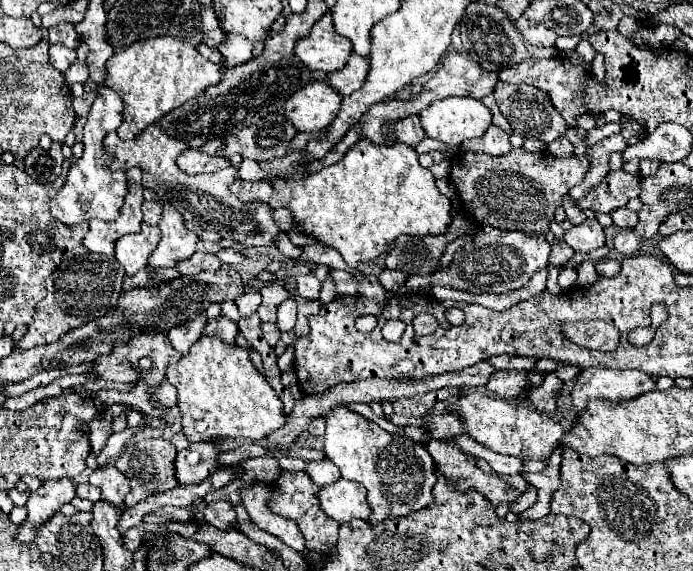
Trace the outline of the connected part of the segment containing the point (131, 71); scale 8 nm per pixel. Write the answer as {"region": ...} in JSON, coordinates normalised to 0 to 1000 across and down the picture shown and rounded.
{"region":[[[250,63],[212,67],[189,77],[180,88],[169,88],[157,102],[154,123],[154,147],[172,161],[180,186],[177,217],[169,224],[169,238],[175,245],[195,242],[206,224],[227,214],[227,207],[235,207],[244,193],[253,193],[273,172],[281,172],[296,154],[322,140],[319,116],[296,105],[281,81]]]}

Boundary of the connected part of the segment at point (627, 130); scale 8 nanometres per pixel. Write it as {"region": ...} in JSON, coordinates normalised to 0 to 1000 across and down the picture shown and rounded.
{"region":[[[899,203],[899,210],[896,210],[896,235],[908,245],[908,252],[919,252],[922,245],[931,242],[928,224],[919,221],[919,214],[908,203]]]}

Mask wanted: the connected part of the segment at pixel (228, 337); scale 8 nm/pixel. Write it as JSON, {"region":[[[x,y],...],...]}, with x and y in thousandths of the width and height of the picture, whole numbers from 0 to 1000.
{"region":[[[316,553],[316,557],[304,560],[304,564],[299,564],[293,585],[296,585],[296,588],[313,588],[313,592],[319,592],[322,599],[328,599],[330,606],[336,606],[336,602],[339,602],[339,592],[342,592],[342,585],[345,585],[345,574],[342,574],[342,567],[333,564],[330,557]]]}

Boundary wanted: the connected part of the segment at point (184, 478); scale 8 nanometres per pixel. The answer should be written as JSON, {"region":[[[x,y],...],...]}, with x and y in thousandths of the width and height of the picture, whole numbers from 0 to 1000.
{"region":[[[290,774],[261,788],[253,806],[258,848],[284,848],[302,837],[316,820],[313,802],[319,792],[313,774]]]}

